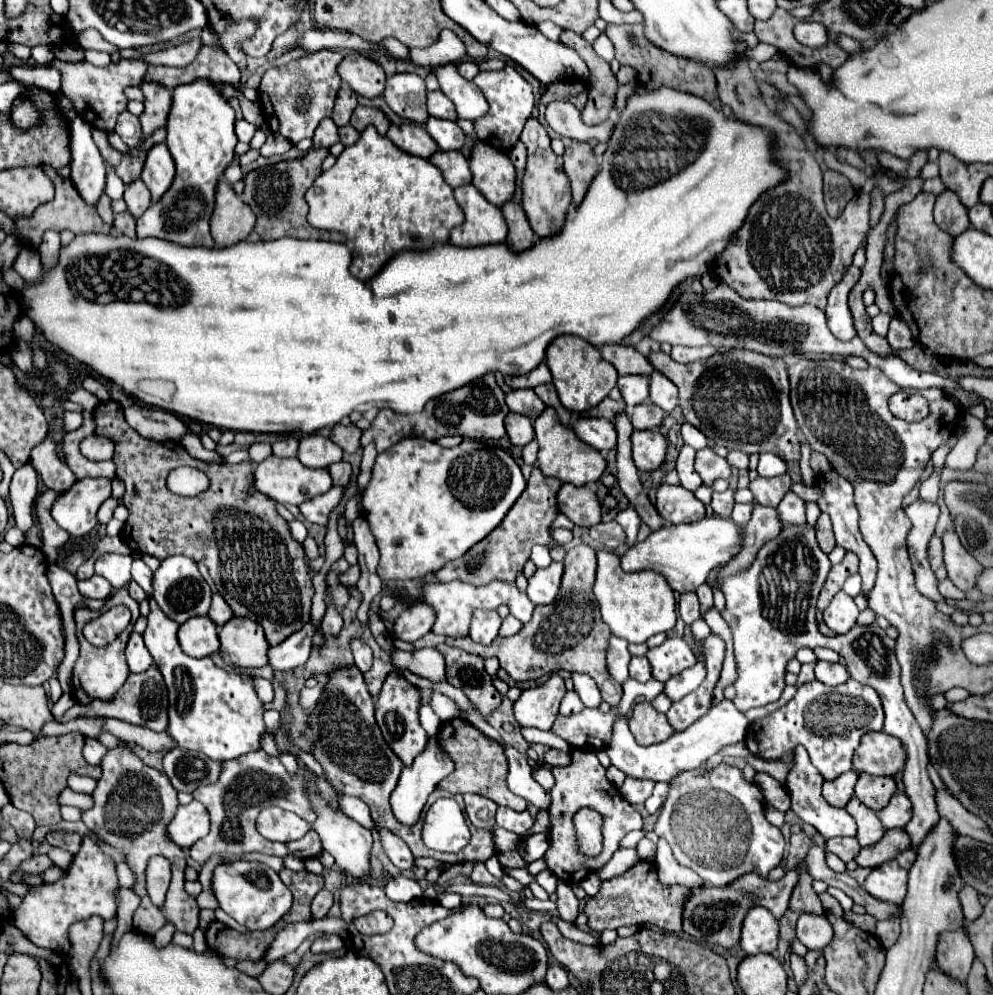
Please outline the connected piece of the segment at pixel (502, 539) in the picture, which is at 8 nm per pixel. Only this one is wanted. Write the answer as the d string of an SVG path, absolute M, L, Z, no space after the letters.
M535 465L523 495L515 501L515 507L511 507L511 511L507 513L507 519L503 519L503 523L499 523L499 527L495 527L495 531L491 531L491 535L487 535L483 541L479 541L463 557L445 563L435 573L437 581L447 583L447 581L459 579L459 581L473 583L473 585L483 585L483 583L489 583L491 579L515 581L515 577L523 571L523 565L529 559L531 547L535 543L541 543L541 545L547 545L547 547L557 545L551 539L549 529L551 529L551 523L553 523L553 519L557 515L555 495L559 491L559 487L561 487L559 479L545 477Z

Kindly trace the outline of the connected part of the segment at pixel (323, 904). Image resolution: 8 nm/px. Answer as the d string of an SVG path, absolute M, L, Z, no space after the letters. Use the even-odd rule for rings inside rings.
M321 889L315 899L313 899L313 907L311 907L311 913L313 913L313 919L321 919L329 913L333 905L333 893L329 889Z

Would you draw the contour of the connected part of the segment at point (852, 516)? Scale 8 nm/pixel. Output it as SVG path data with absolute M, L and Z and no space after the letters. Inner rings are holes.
M829 471L825 475L819 475L817 477L817 487L823 491L823 495L819 497L817 505L823 513L827 513L831 517L831 523L833 523L833 531L835 531L835 539L837 539L837 545L845 547L847 551L853 551L857 557L859 557L859 575L863 577L863 595L867 595L875 583L875 575L877 575L877 563L875 563L875 557L871 555L871 549L867 547L867 543L863 541L861 537L861 531L859 531L859 513L857 513L857 507L855 507L855 501L853 501L853 485L841 477L839 473L835 471Z

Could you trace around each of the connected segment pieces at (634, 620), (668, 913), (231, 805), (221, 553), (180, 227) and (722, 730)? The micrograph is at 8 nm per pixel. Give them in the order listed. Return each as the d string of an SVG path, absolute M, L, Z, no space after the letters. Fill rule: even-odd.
M607 549L597 551L597 579L593 593L599 601L603 623L609 625L613 635L629 643L645 643L649 637L675 627L675 597L665 579L653 571L625 573L619 567L619 557Z
M641 859L623 875L603 881L599 893L587 899L585 903L585 915L589 917L587 925L591 931L597 931L597 933L605 929L617 929L621 925L633 925L633 923L657 925L663 931L681 933L683 909L689 897L691 897L691 889L681 885L671 885L671 887L663 885L657 877L655 863Z
M263 749L259 751L253 751L253 753L247 753L247 755L241 755L239 759L231 759L227 763L223 763L223 771L221 771L221 777L217 783L213 785L203 785L199 789L193 791L193 799L201 801L209 815L211 815L211 831L207 837L199 839L193 847L191 847L191 857L203 865L203 861L211 855L211 853L249 853L249 851L261 851L261 853L267 853L267 855L295 855L299 859L307 859L307 857L317 857L321 855L323 851L323 845L321 845L321 839L317 835L315 829L309 829L305 833L305 837L297 839L297 841L291 841L291 843L275 843L275 841L269 841L265 837L261 837L255 829L255 817L261 809L269 807L269 805L277 805L281 809L287 809L287 811L293 811L297 813L299 817L303 817L305 821L309 823L315 823L317 819L317 813L313 811L313 803L307 799L307 793L305 793L305 783L309 777L315 777L315 787L319 791L319 795L329 803L331 809L335 811L341 811L339 803L337 803L337 795L335 795L335 787L321 775L313 773L311 769L307 769L305 765L299 765L299 771L297 775L289 775L289 771L281 765L281 761L277 757L271 757L267 755Z
M101 401L97 405L95 423L97 435L107 435L117 443L113 461L117 465L117 477L125 483L123 503L129 509L129 519L121 529L121 539L127 541L131 549L153 555L159 561L171 555L187 555L193 561L203 561L217 585L219 595L223 595L233 613L237 617L247 617L259 623L265 629L265 639L269 645L279 645L309 621L315 589L311 583L307 557L303 553L303 547L295 543L291 535L287 535L287 521L275 511L275 501L253 489L249 463L211 465L189 457L189 453L175 441L145 439L127 425L121 405L117 405L115 401ZM181 465L191 465L203 471L209 477L209 489L195 497L181 497L171 493L167 487L167 473Z
M195 79L187 85L179 85L173 91L173 103L167 119L167 147L175 159L177 175L167 191L167 195L151 205L139 219L137 219L137 237L159 237L163 241L181 245L181 247L213 247L213 241L209 239L209 211L215 207L215 185L219 181L219 175L227 169L227 165L233 159L233 147L237 145L237 135L233 129L235 123L235 111L229 105L229 101L223 97L223 93L215 87L209 79Z
M723 699L721 703L713 705L711 711L703 719L697 719L685 731L673 733L667 741L655 743L655 745L647 745L647 747L635 743L635 739L633 739L633 735L631 735L631 731L627 727L627 719L619 717L619 719L615 719L615 725L611 727L611 741L609 741L605 751L609 753L611 763L617 769L621 769L625 775L629 775L629 777L641 777L641 779L653 779L653 781L669 781L679 771L687 771L687 769L699 767L711 755L715 755L721 747L745 739L747 727L749 727L747 717L735 707L733 701Z

